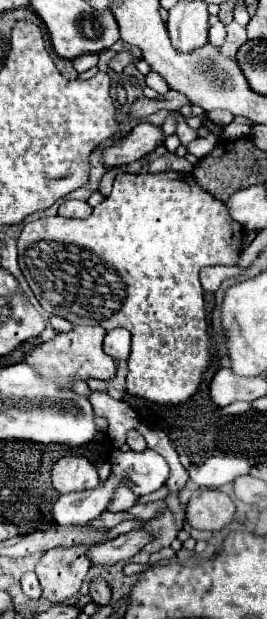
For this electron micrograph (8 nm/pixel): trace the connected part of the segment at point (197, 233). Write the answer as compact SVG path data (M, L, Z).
M120 172L110 196L86 220L50 216L28 222L16 246L18 266L48 314L62 316L74 324L126 328L132 334L130 372L126 376L128 394L158 404L178 404L198 390L200 376L208 366L208 330L198 278L200 268L210 262L234 266L240 256L242 236L244 230L230 218L226 204L204 192L192 174Z

